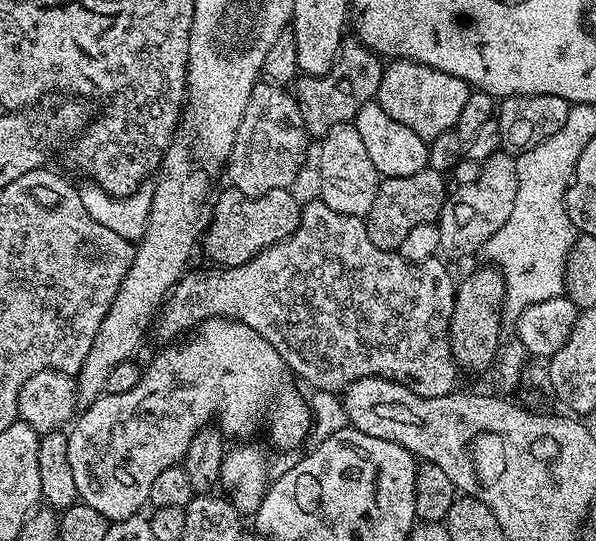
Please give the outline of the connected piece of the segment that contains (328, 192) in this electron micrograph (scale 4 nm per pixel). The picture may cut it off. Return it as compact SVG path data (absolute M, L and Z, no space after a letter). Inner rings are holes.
M338 123L338 127L326 131L320 145L320 193L319 200L334 211L351 217L367 218L370 207L374 207L374 195L381 183L381 176L358 135L355 123Z

